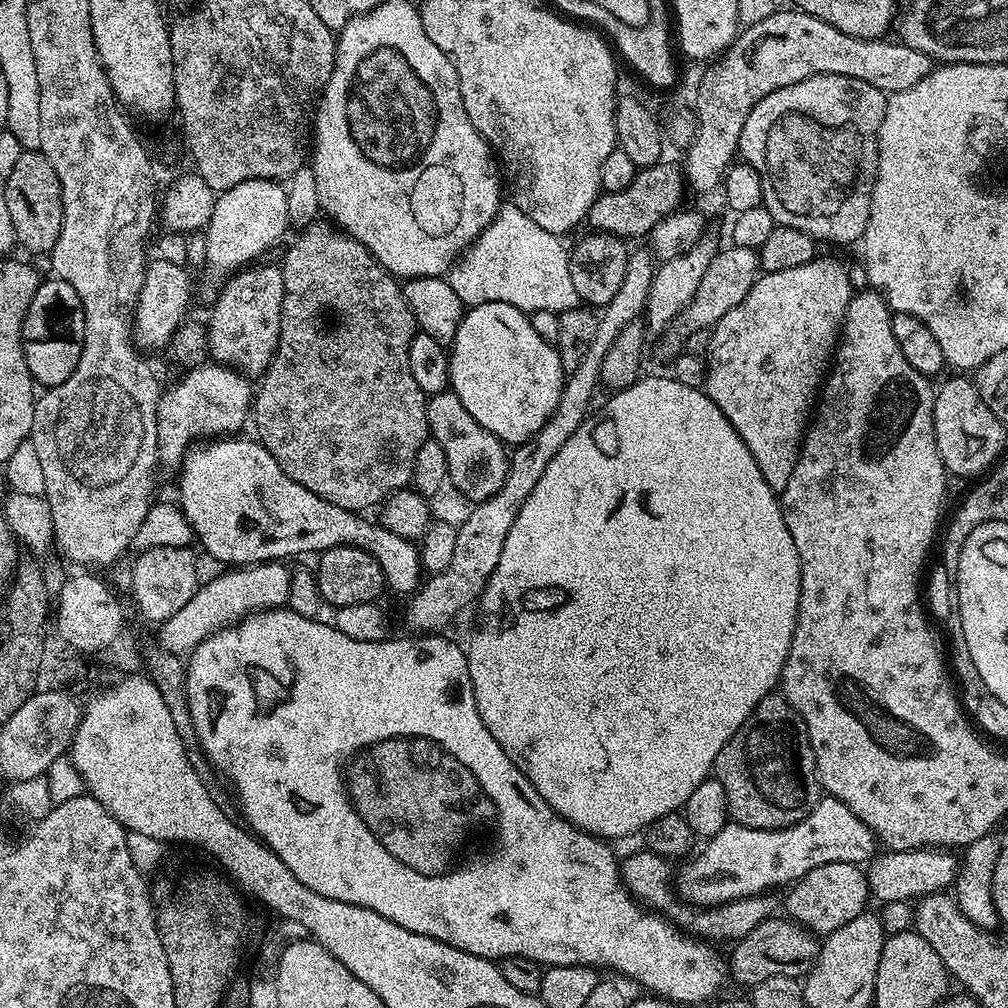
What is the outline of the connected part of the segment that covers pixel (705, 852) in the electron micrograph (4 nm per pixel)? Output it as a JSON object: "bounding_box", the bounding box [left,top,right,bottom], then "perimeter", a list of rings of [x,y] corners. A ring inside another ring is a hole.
{"bounding_box":[678,795,878,910],"perimeter":[[[829,795],[821,798],[814,810],[796,824],[778,830],[754,830],[729,822],[705,844],[708,845],[700,853],[697,851],[681,870],[680,892],[678,888],[681,901],[704,910],[717,904],[762,896],[776,890],[772,888],[791,886],[810,874],[810,870],[830,862],[863,865],[878,852],[878,841],[870,826],[859,820],[850,806]]]}

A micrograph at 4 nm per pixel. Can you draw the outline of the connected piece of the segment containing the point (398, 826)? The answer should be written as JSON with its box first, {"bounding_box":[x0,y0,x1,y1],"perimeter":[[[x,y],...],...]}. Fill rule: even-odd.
{"bounding_box":[184,606,730,1006],"perimeter":[[[283,606],[268,611],[253,612],[240,623],[208,636],[190,652],[186,660],[184,693],[190,706],[190,718],[199,751],[204,753],[208,763],[230,785],[235,803],[238,805],[238,812],[240,808],[241,814],[244,815],[243,823],[251,829],[256,839],[262,841],[270,850],[274,850],[274,854],[278,854],[278,858],[282,858],[282,862],[286,862],[286,867],[293,872],[294,878],[298,878],[298,882],[302,882],[302,886],[310,886],[310,890],[314,890],[314,894],[322,894],[322,898],[334,898],[338,902],[350,902],[354,906],[374,910],[378,914],[382,914],[382,918],[390,918],[390,922],[398,922],[398,926],[403,926],[405,930],[414,930],[414,934],[422,934],[426,938],[434,938],[438,942],[446,942],[458,950],[481,956],[483,960],[499,962],[511,956],[521,956],[530,958],[542,966],[586,966],[600,970],[613,968],[614,971],[621,972],[622,975],[629,976],[632,980],[637,980],[642,987],[648,988],[644,990],[651,995],[661,1000],[671,1000],[676,1006],[704,1004],[707,1000],[712,999],[715,1001],[721,995],[719,992],[720,987],[724,984],[724,976],[726,980],[730,972],[725,957],[723,960],[719,950],[716,949],[719,947],[713,946],[703,938],[685,934],[667,915],[645,908],[624,884],[624,880],[620,876],[620,860],[612,853],[613,845],[607,840],[600,839],[599,836],[591,836],[589,832],[584,832],[566,818],[558,815],[546,802],[546,798],[542,798],[542,794],[538,794],[538,790],[534,790],[530,778],[523,776],[518,770],[518,766],[514,766],[514,762],[510,762],[506,750],[502,750],[502,746],[496,741],[494,734],[490,734],[490,730],[486,730],[486,722],[482,722],[482,714],[478,714],[478,706],[474,702],[474,686],[470,682],[467,651],[463,647],[459,648],[454,641],[447,640],[444,634],[424,634],[419,638],[412,639],[416,640],[387,638],[382,641],[359,641],[350,638],[347,634],[342,634],[342,631],[336,629],[333,624],[322,625],[320,622],[304,618],[302,615],[292,612],[289,607]]]}

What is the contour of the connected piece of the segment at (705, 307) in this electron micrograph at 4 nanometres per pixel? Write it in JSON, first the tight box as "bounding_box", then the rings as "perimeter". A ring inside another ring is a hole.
{"bounding_box":[659,247,761,358],"perimeter":[[[721,247],[717,251],[710,266],[706,266],[706,274],[702,274],[702,282],[698,282],[698,290],[694,290],[694,298],[690,298],[688,305],[676,315],[671,328],[659,337],[660,352],[667,358],[675,357],[683,349],[690,334],[715,328],[722,314],[734,310],[734,306],[738,306],[738,302],[742,302],[742,298],[750,294],[757,276],[761,275],[757,249],[727,247]]]}

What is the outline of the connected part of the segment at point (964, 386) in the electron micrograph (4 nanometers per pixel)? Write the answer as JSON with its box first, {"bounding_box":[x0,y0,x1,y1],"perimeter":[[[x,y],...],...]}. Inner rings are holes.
{"bounding_box":[934,374,1006,476],"perimeter":[[[952,374],[944,385],[935,389],[934,398],[934,438],[938,454],[945,469],[956,476],[976,476],[987,473],[1001,459],[1004,448],[1006,426],[982,402],[975,383],[967,375]]]}

